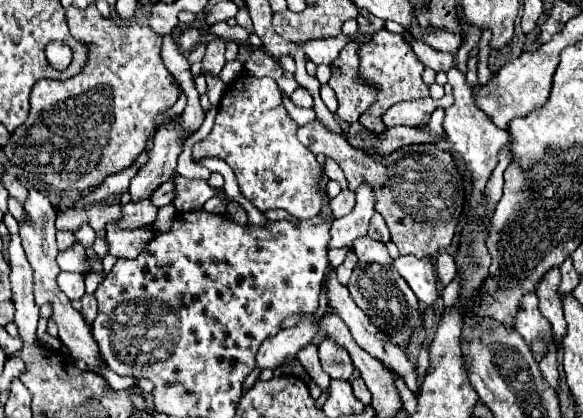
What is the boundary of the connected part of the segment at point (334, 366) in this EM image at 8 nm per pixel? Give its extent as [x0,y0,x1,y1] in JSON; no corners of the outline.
[319,339,355,381]

